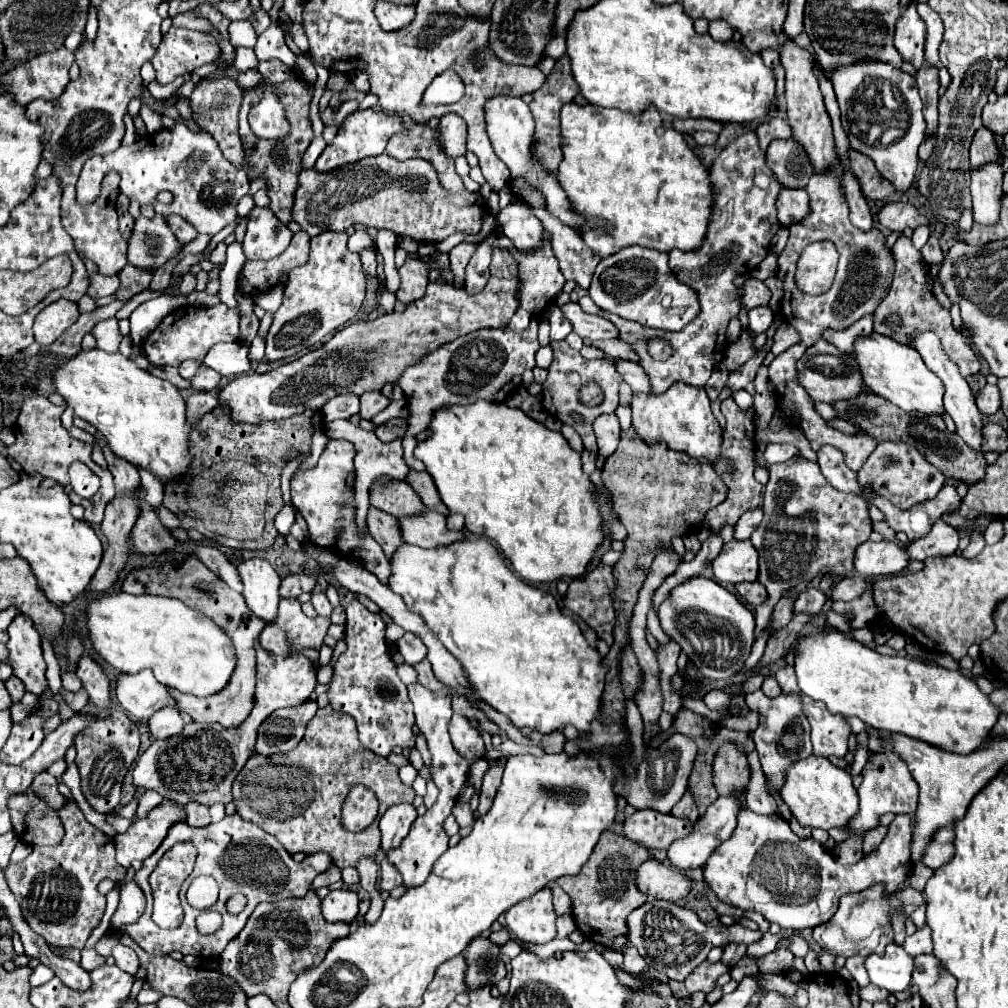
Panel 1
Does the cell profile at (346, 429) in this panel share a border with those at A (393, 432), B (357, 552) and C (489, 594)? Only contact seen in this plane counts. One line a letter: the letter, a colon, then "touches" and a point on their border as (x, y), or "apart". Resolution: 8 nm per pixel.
A: touches (385, 441)
B: touches (353, 467)
C: apart

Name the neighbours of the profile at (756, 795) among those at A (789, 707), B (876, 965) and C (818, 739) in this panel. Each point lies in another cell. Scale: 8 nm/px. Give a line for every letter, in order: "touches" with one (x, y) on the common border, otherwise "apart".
A: touches (760, 763)
B: apart
C: apart

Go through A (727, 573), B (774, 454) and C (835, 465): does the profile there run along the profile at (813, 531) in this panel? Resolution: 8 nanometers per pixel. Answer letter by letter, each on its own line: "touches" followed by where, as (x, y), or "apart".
A: touches (758, 556)
B: touches (789, 459)
C: touches (833, 485)

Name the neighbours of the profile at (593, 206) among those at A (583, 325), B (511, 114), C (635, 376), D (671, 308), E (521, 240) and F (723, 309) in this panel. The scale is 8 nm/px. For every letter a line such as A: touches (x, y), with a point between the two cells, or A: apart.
A: apart
B: touches (569, 200)
C: apart
D: touches (637, 245)
E: apart
F: touches (707, 222)

